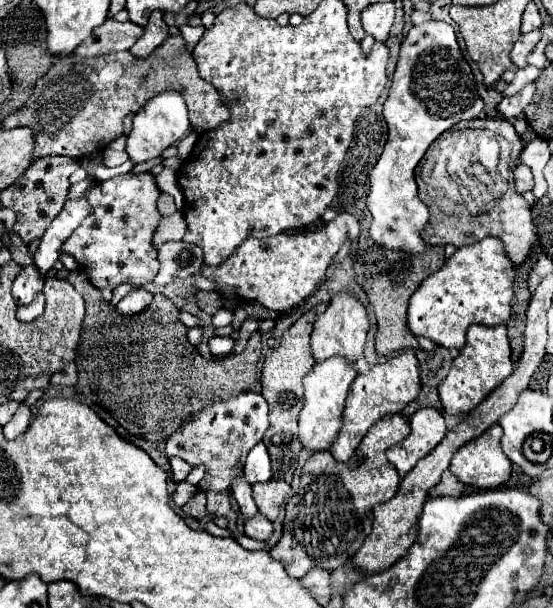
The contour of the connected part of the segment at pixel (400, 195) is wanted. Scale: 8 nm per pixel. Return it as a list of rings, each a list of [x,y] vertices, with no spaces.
[[[436,20],[412,26],[402,42],[398,66],[384,102],[388,140],[380,160],[370,172],[370,194],[366,206],[372,214],[372,224],[368,234],[378,246],[402,250],[412,256],[424,252],[426,242],[422,240],[420,230],[428,224],[428,208],[418,198],[414,168],[442,132],[460,120],[478,118],[482,108],[484,102],[476,90],[470,64],[460,52],[454,28]]]

